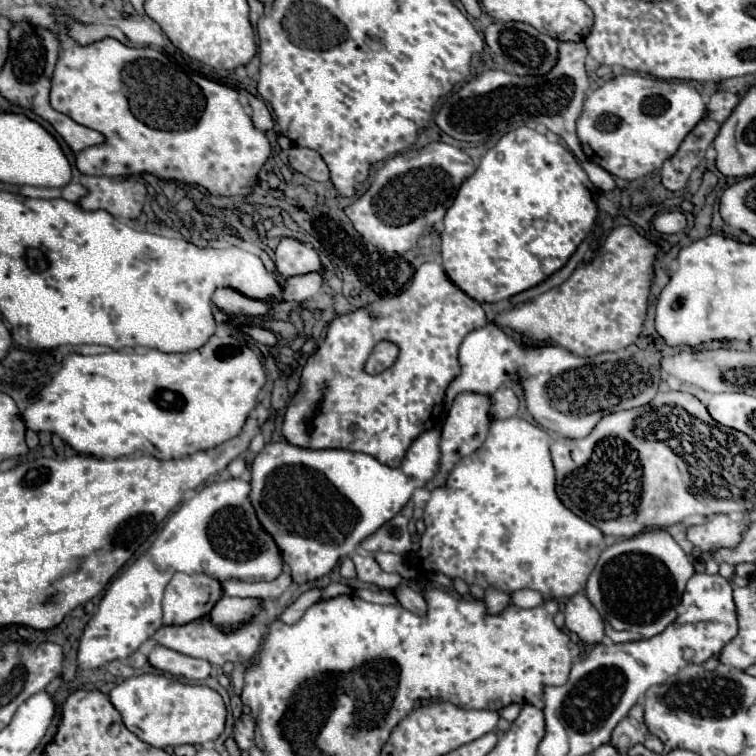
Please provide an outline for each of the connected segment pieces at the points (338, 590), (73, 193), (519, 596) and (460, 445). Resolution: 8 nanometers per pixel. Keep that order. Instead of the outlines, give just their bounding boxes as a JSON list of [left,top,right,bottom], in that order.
[[321,583,351,599],[61,183,87,203],[511,589,543,609],[427,393,491,491]]

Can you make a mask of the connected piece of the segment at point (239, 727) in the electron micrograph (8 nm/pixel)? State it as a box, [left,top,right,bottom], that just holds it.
[233,715,255,751]

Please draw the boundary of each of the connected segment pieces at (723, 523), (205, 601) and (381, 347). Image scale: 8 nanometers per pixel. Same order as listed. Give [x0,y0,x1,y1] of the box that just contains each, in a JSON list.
[[687,515,747,557],[163,573,223,625],[365,341,399,373]]

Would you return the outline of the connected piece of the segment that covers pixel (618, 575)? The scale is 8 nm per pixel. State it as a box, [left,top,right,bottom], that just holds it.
[585,529,695,639]

